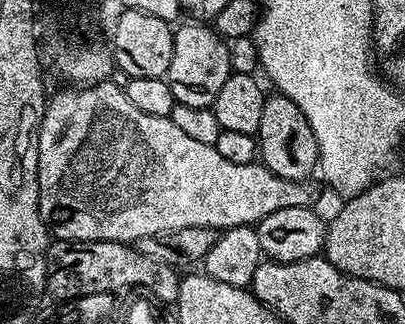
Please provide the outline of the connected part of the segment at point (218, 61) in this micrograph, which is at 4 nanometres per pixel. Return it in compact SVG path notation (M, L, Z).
M180 23L180 28L174 29L173 59L169 61L169 70L165 78L169 82L169 90L173 90L176 104L210 108L221 90L223 81L232 73L228 41L206 23L186 23Z

